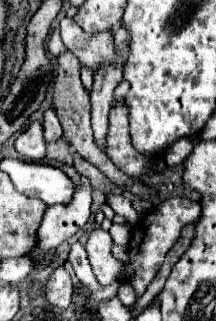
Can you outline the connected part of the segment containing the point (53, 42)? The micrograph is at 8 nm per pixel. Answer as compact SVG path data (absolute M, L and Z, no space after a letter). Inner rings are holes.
M54 28L54 30L52 30L52 36L50 36L50 40L48 40L48 50L50 50L50 54L54 54L54 56L58 56L60 52L64 52L64 50L66 50L66 48L64 48L64 44L62 44L62 40L60 40L58 28Z

